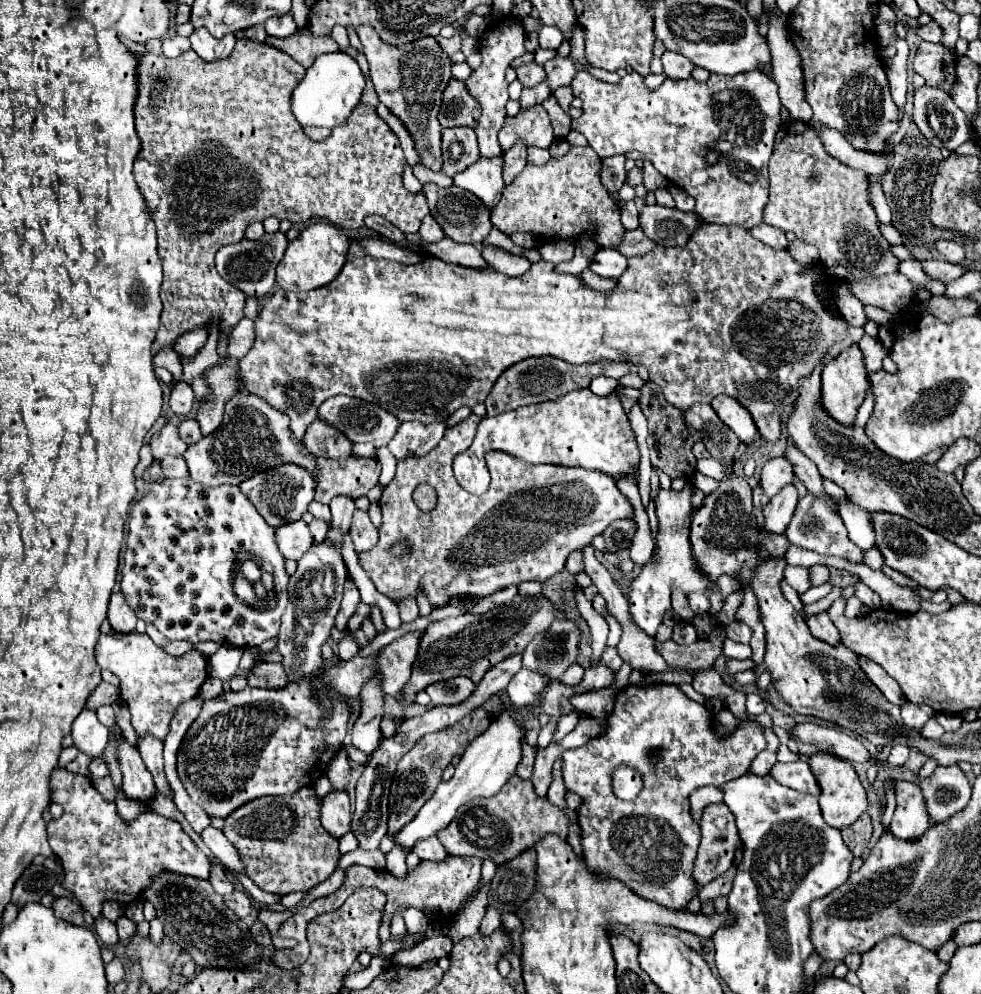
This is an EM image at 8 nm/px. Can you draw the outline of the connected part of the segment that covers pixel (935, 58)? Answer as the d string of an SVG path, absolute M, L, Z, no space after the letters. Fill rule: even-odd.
M921 42L915 54L915 72L925 78L927 86L943 88L945 92L953 90L955 84L955 54L943 44Z

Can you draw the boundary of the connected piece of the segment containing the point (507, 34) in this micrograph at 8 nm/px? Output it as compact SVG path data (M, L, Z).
M505 18L505 20L497 20L485 30L485 34L481 36L481 46L485 44L485 48L479 48L483 62L481 66L471 74L471 78L465 82L469 94L481 104L483 112L481 112L481 120L475 128L477 132L477 140L479 140L479 150L483 158L497 158L503 154L503 150L499 148L497 142L497 132L503 126L505 120L505 104L509 100L509 82L505 80L505 70L507 66L517 58L525 54L525 30L523 24L519 20L513 18Z

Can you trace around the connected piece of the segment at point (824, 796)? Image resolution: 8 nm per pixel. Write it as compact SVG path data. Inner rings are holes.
M819 752L819 754L813 754L809 758L809 768L819 782L819 788L821 788L819 806L821 806L823 818L829 826L833 826L833 828L851 826L859 820L859 816L863 812L867 812L867 806L869 806L867 792L861 786L861 780L859 780L855 768L851 766L851 762L839 760L837 756L831 756L831 754L825 754L825 752Z

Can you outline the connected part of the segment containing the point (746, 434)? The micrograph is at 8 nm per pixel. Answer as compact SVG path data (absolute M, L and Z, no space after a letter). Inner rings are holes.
M717 396L713 402L711 402L713 410L717 412L717 416L737 434L737 438L741 442L749 442L755 438L757 434L757 426L755 426L755 420L753 416L747 412L747 408L743 408L739 404L739 400L731 398L731 396Z

